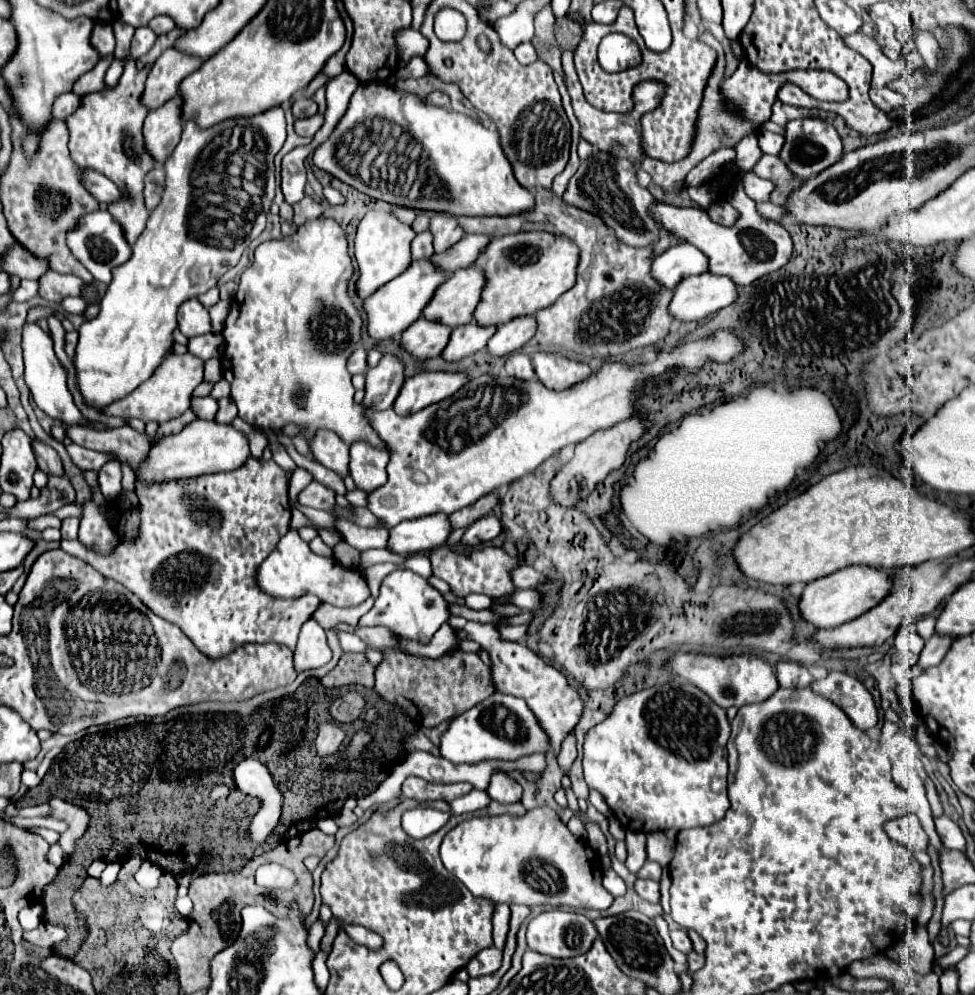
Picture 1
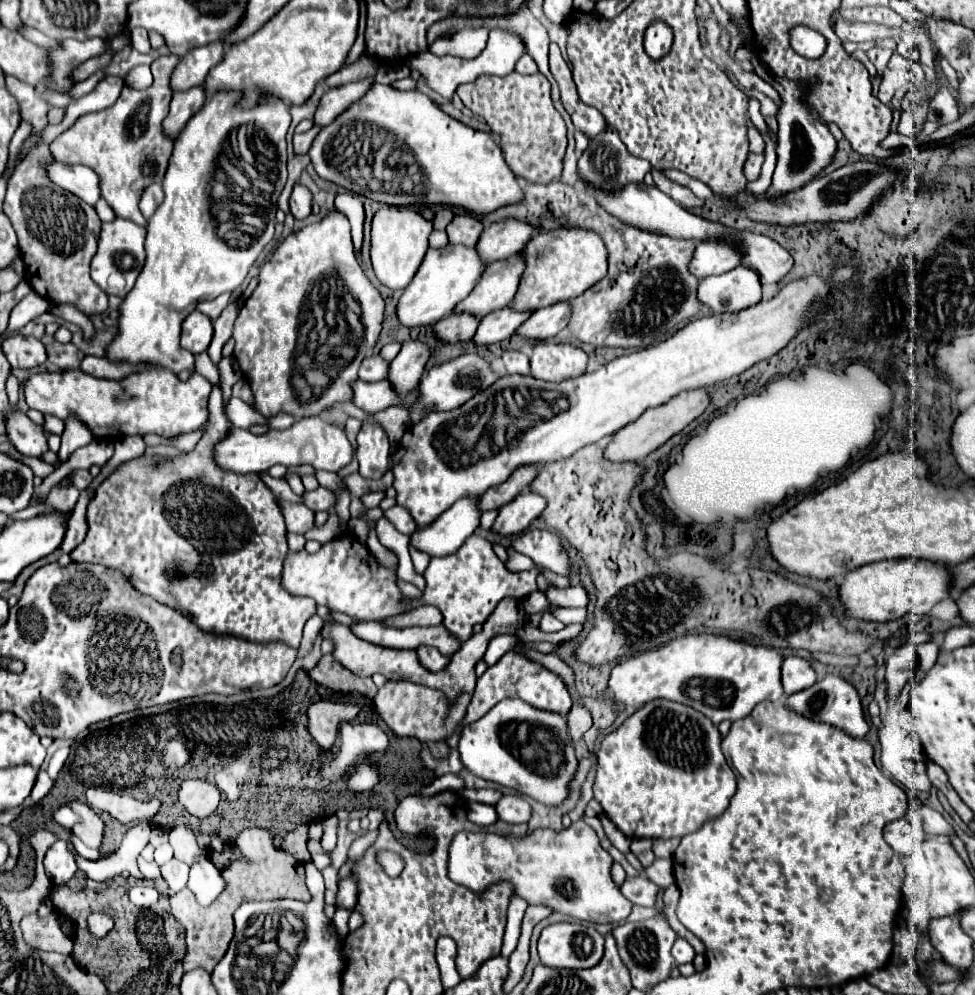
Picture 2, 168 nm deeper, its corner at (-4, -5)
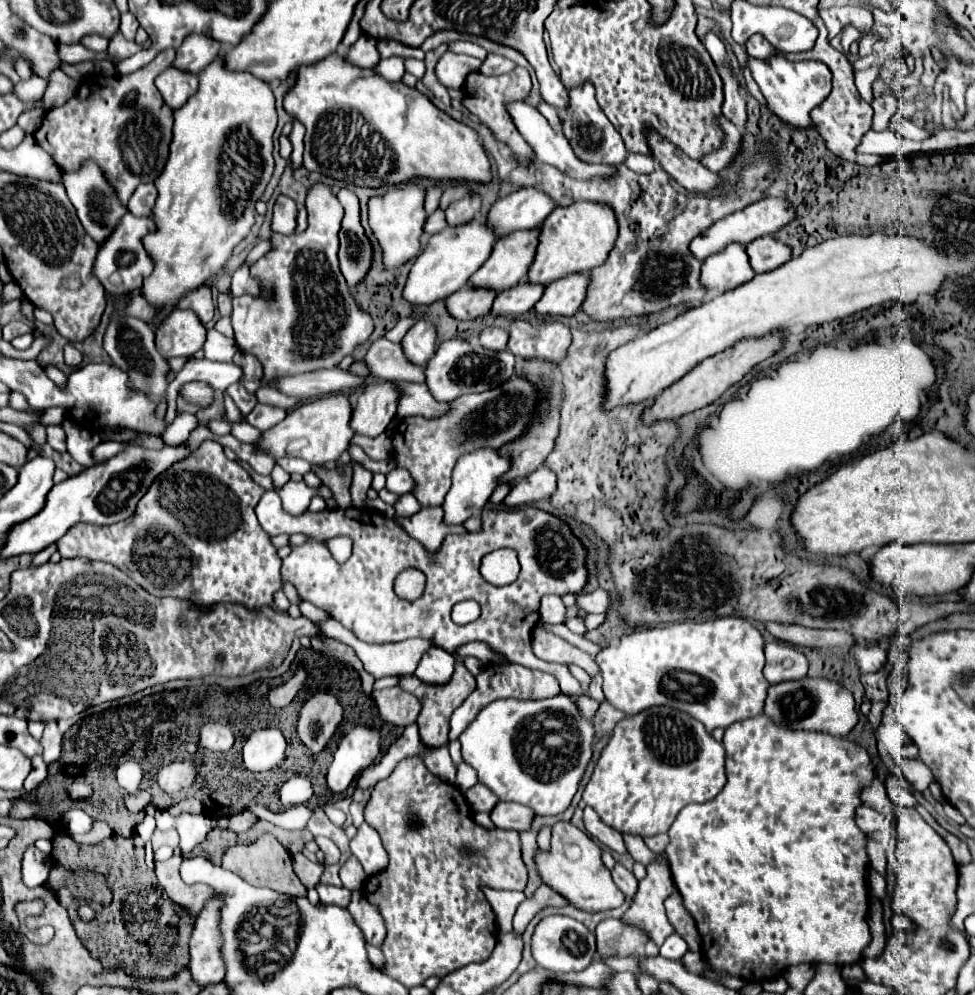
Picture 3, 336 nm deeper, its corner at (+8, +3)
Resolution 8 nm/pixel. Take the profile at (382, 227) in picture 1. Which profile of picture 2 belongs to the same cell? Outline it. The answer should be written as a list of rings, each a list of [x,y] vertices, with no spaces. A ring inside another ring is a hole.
[[[381,206],[373,216],[371,228],[371,262],[377,278],[391,290],[405,288],[419,270],[425,252],[429,250],[429,234],[433,230],[431,220],[425,220],[421,212],[409,206]]]

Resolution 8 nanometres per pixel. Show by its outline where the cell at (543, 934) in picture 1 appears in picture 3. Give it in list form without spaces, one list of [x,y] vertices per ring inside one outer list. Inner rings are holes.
[[[547,916],[543,918],[533,932],[531,938],[531,952],[535,962],[549,970],[549,972],[579,972],[583,968],[587,968],[593,958],[595,958],[595,934],[581,922],[569,918],[569,916]]]

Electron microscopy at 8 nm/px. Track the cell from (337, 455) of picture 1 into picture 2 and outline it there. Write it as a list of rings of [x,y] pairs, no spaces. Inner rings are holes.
[[[309,416],[297,420],[289,430],[275,432],[269,430],[263,436],[255,436],[249,430],[233,428],[231,434],[215,446],[215,460],[221,468],[233,470],[237,474],[247,474],[247,472],[265,472],[275,464],[283,466],[301,466],[301,464],[311,464],[315,470],[327,470],[327,472],[339,472],[345,468],[353,458],[353,448],[345,436],[345,432],[323,420],[321,416]]]

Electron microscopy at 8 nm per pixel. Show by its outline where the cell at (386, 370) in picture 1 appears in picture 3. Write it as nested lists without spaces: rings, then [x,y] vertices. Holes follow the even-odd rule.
[[[419,320],[415,326],[411,326],[401,340],[403,352],[407,352],[407,360],[411,360],[413,364],[421,364],[423,368],[435,352],[435,338],[435,326],[431,322]]]

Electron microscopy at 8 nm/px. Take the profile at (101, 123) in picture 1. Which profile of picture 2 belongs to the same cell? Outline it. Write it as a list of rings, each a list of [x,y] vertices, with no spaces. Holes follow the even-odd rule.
[[[161,56],[151,64],[153,84],[147,90],[123,86],[121,96],[113,106],[81,116],[71,130],[51,142],[51,154],[55,160],[89,166],[99,176],[101,196],[115,210],[115,214],[139,226],[147,226],[147,220],[139,212],[139,198],[145,186],[165,176],[173,152],[173,140],[163,132],[163,118],[169,112],[169,102],[173,96],[169,80],[177,62],[177,56]]]

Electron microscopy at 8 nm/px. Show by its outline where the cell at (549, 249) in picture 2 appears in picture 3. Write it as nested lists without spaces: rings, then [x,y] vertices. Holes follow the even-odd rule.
[[[577,202],[567,208],[555,208],[541,226],[539,246],[529,266],[527,280],[531,284],[549,286],[555,280],[561,280],[563,276],[575,272],[589,272],[591,268],[605,262],[615,240],[617,240],[617,220],[609,206]]]

